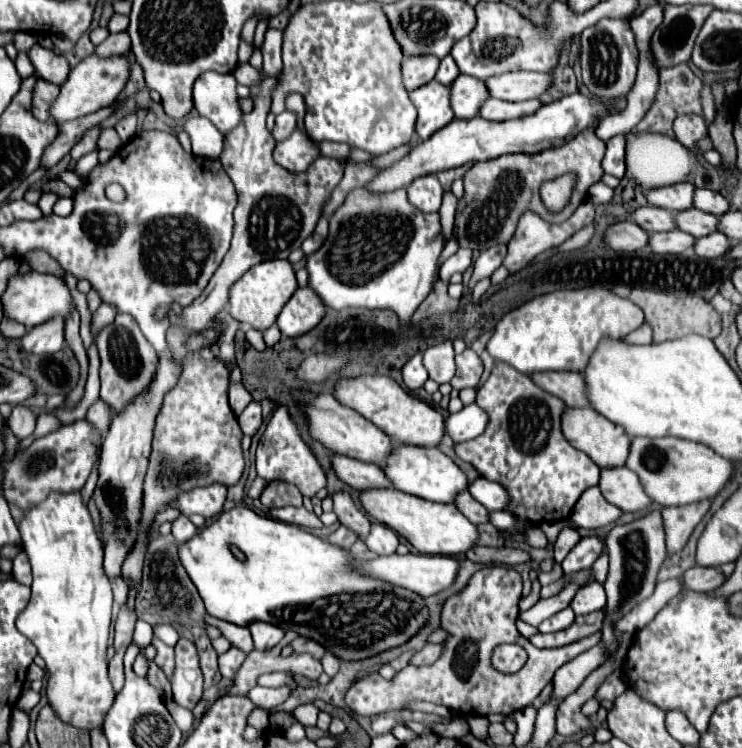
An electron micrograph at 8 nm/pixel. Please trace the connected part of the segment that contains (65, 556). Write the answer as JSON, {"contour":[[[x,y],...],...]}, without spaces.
{"contour":[[[53,492],[45,502],[25,512],[19,524],[23,550],[29,556],[33,568],[33,594],[29,604],[17,618],[17,630],[27,636],[39,650],[39,656],[47,664],[49,680],[45,686],[47,702],[65,724],[83,730],[103,728],[103,716],[107,716],[115,702],[115,690],[107,678],[107,640],[111,626],[113,592],[107,574],[103,572],[103,548],[95,534],[89,510],[83,504],[79,492],[57,494]]]}

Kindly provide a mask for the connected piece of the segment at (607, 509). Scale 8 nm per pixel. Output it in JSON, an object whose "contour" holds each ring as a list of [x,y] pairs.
{"contour":[[[597,486],[587,488],[579,496],[579,500],[571,512],[571,520],[579,528],[587,528],[587,530],[603,528],[603,526],[615,522],[619,516],[621,516],[621,510],[617,506],[609,504]]]}

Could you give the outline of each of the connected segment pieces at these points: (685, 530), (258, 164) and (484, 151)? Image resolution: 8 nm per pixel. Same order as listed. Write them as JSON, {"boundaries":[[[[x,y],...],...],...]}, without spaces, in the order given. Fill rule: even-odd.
{"boundaries":[[[[701,500],[699,504],[687,504],[683,508],[663,508],[663,520],[665,520],[665,532],[667,532],[667,552],[675,554],[679,552],[695,526],[703,520],[711,506],[711,500]]],[[[263,78],[259,88],[251,88],[255,108],[251,114],[245,114],[241,124],[225,136],[225,150],[221,152],[221,164],[227,170],[229,178],[237,188],[237,208],[235,208],[235,230],[231,248],[219,264],[217,272],[209,280],[203,294],[193,300],[193,304],[181,308],[179,314],[169,310],[169,324],[181,330],[199,332],[209,326],[211,318],[215,318],[221,310],[227,308],[227,292],[231,284],[239,280],[251,266],[287,258],[293,250],[301,248],[303,240],[311,236],[315,224],[323,214],[323,206],[331,198],[333,188],[343,178],[345,162],[337,158],[317,158],[307,172],[287,172],[287,168],[279,168],[273,160],[275,140],[265,126],[265,116],[271,108],[271,90],[277,80]]],[[[571,94],[563,96],[557,102],[545,104],[539,108],[535,114],[517,118],[517,120],[507,120],[507,122],[489,122],[481,116],[469,118],[469,120],[453,120],[435,136],[431,136],[425,142],[419,142],[405,158],[397,160],[383,172],[379,172],[365,188],[369,192],[393,192],[399,188],[407,188],[413,180],[427,176],[427,174],[437,174],[443,170],[451,170],[457,166],[463,166],[467,162],[479,162],[479,160],[491,160],[499,158],[503,154],[513,154],[513,152],[527,152],[535,154],[553,146],[561,146],[573,138],[577,132],[585,130],[587,126],[593,124],[595,118],[605,116],[607,102],[599,102],[597,98],[587,98],[583,94]]]]}

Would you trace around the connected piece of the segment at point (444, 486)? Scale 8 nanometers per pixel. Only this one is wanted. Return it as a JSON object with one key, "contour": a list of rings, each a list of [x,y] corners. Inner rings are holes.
{"contour":[[[407,444],[399,446],[395,448],[395,456],[391,456],[391,464],[387,464],[387,468],[381,468],[381,470],[391,480],[391,484],[395,484],[397,490],[419,496],[419,498],[427,498],[433,502],[453,502],[453,498],[461,490],[467,490],[469,486],[465,474],[439,448],[415,448]]]}

